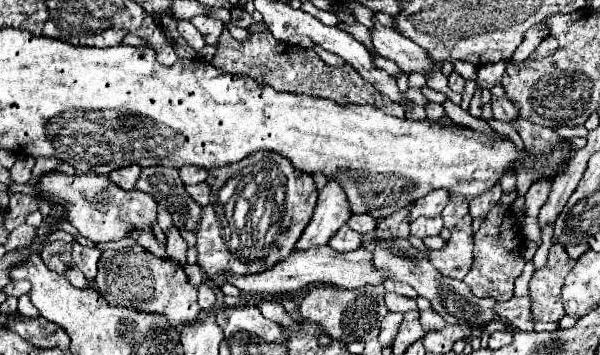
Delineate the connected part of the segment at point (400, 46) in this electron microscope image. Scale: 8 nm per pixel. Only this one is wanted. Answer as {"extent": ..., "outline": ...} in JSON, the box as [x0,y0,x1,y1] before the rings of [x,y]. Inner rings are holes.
{"extent":[372,18,434,74],"outline":[[[372,18],[372,44],[376,52],[388,60],[394,60],[404,72],[420,72],[424,74],[434,66],[430,58],[426,58],[426,50],[416,46],[412,40],[404,38],[398,30],[382,26],[376,18]]]}

